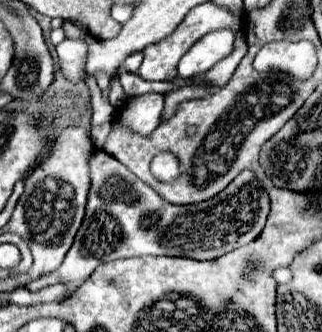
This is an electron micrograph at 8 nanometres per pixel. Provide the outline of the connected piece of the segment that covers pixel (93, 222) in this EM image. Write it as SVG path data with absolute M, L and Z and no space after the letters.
M99 149L89 153L89 171L91 189L75 243L61 267L29 283L29 291L41 291L49 285L63 283L67 287L65 299L69 299L71 293L77 291L77 287L89 279L89 275L99 265L121 257L173 255L191 259L217 259L253 241L261 233L269 213L269 197L253 171L243 171L227 185L227 191L221 191L213 199L195 205L167 203L149 185L125 169L125 165Z

